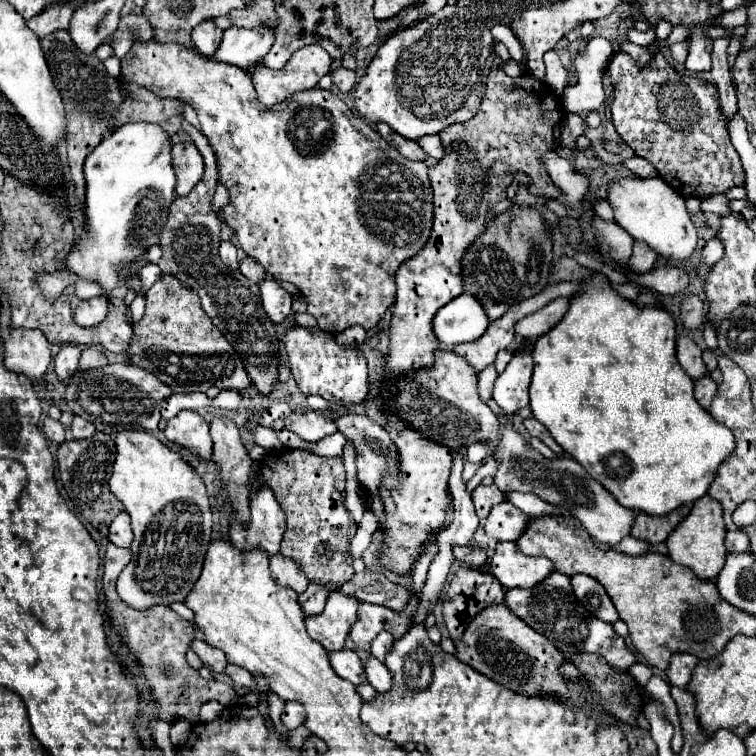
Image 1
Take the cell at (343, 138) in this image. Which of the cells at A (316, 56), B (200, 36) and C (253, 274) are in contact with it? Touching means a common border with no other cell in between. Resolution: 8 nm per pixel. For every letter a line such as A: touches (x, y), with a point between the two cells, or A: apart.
A: touches (299, 92)
B: touches (204, 55)
C: touches (258, 262)

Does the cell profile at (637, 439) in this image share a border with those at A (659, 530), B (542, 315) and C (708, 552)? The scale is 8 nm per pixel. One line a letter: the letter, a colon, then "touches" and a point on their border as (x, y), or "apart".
A: touches (663, 513)
B: touches (555, 323)
C: touches (699, 497)

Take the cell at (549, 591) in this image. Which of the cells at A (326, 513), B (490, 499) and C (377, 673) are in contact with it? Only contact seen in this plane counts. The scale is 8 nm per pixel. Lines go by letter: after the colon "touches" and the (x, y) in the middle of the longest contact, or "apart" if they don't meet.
A: apart
B: apart
C: apart

